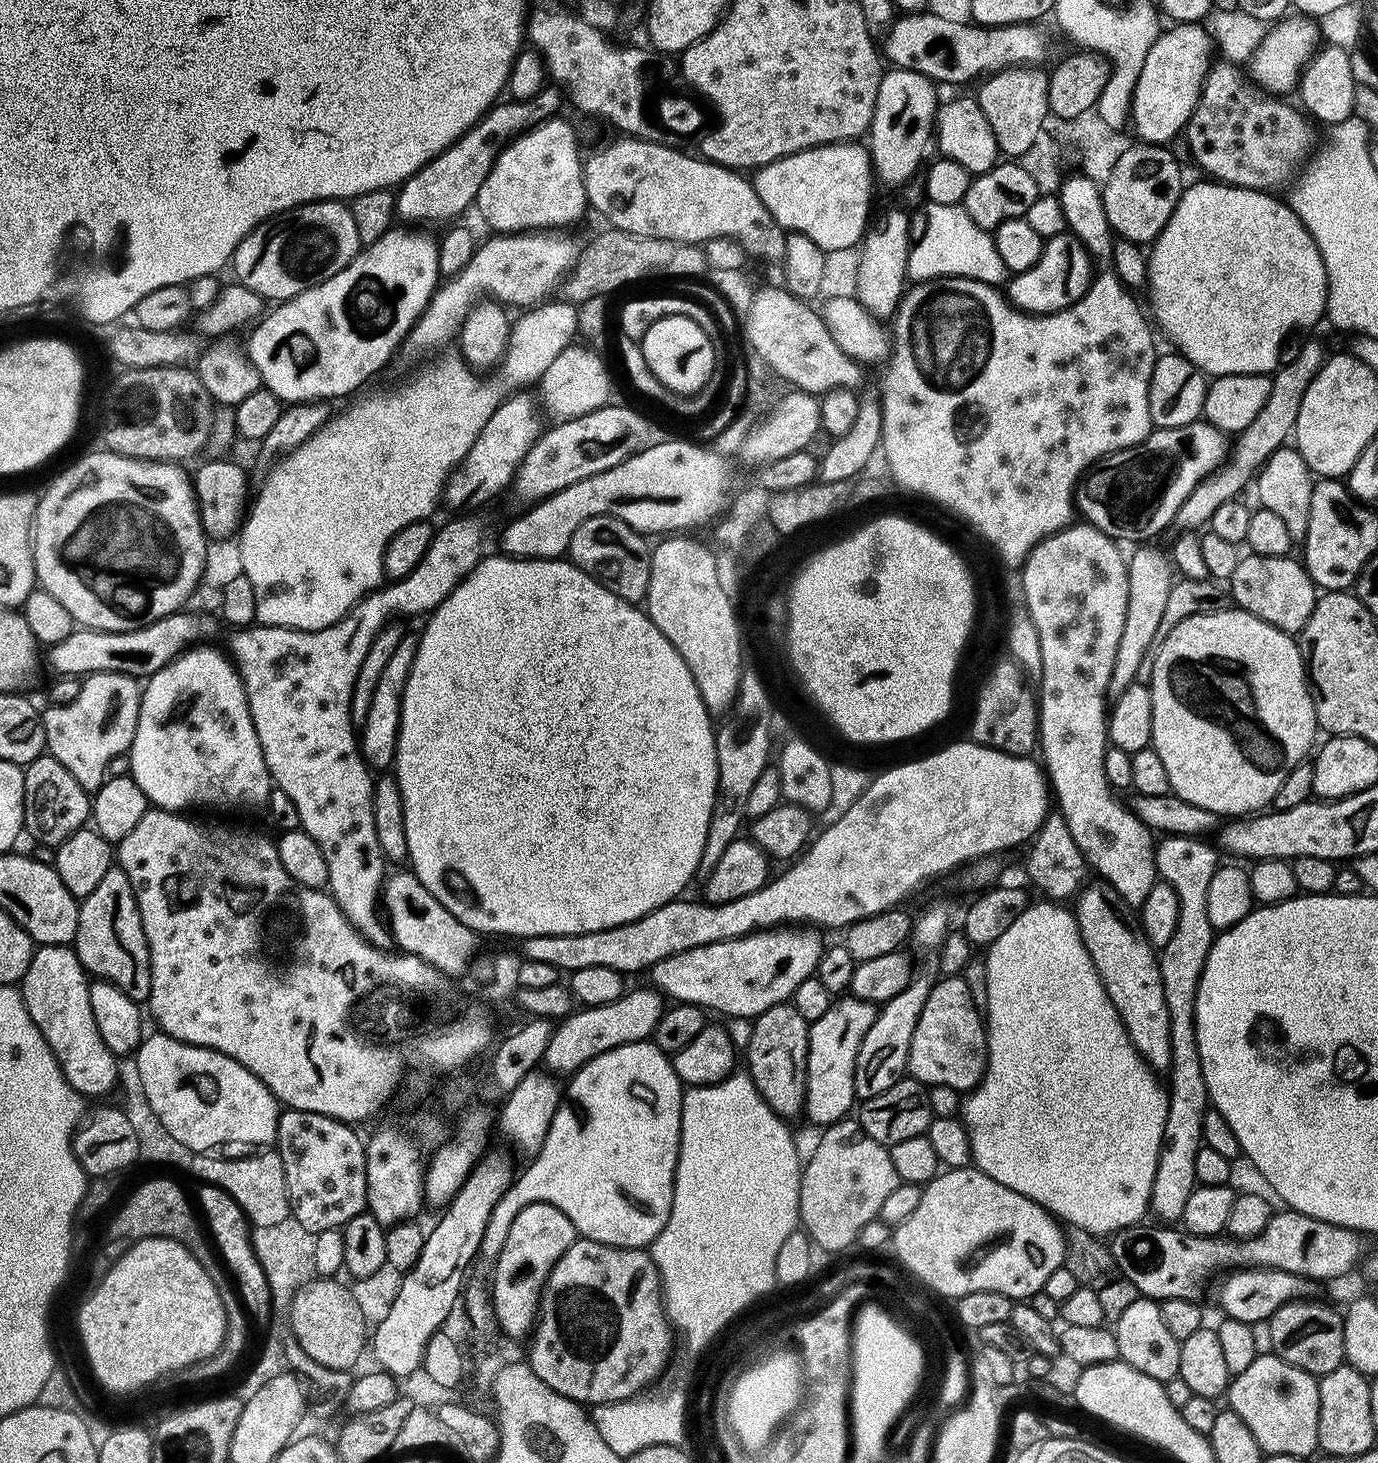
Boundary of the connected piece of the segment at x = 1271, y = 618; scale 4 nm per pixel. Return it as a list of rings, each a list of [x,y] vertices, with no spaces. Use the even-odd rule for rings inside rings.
[[[1241,555],[1238,570],[1234,570],[1230,581],[1230,600],[1239,611],[1254,614],[1254,618],[1283,632],[1298,634],[1314,610],[1318,589],[1308,577],[1303,563],[1292,559],[1291,555]]]

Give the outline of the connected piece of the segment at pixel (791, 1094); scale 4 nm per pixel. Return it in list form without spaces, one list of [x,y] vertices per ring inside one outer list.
[[[790,1002],[770,1006],[760,1016],[751,1021],[752,1033],[746,1045],[748,1065],[746,1071],[751,1076],[758,1094],[781,1118],[800,1116],[804,1110],[806,1094],[806,1058],[808,1057],[809,1021],[798,1014]]]

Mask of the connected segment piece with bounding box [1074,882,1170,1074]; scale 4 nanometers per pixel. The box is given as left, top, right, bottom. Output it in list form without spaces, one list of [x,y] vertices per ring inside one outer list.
[[[1085,883],[1074,900],[1074,915],[1082,942],[1137,1053],[1151,1069],[1160,1074],[1167,1073],[1170,1066],[1170,1016],[1162,990],[1157,949],[1148,943],[1123,898],[1109,884],[1095,883]]]

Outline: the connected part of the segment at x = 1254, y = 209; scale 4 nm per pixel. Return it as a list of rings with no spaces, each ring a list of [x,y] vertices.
[[[1201,179],[1201,184],[1192,184],[1181,191],[1174,214],[1170,214],[1170,222],[1158,234],[1158,238],[1150,245],[1148,257],[1148,282],[1146,293],[1152,303],[1150,316],[1155,327],[1160,328],[1173,340],[1175,351],[1186,357],[1194,367],[1209,377],[1229,376],[1230,374],[1271,374],[1281,363],[1280,347],[1284,339],[1295,328],[1312,328],[1319,320],[1323,321],[1328,307],[1328,279],[1326,266],[1322,262],[1322,254],[1314,242],[1314,238],[1306,230],[1306,226],[1283,199],[1275,200],[1275,195],[1259,192],[1253,188],[1235,188],[1232,184],[1221,184],[1211,179]]]

